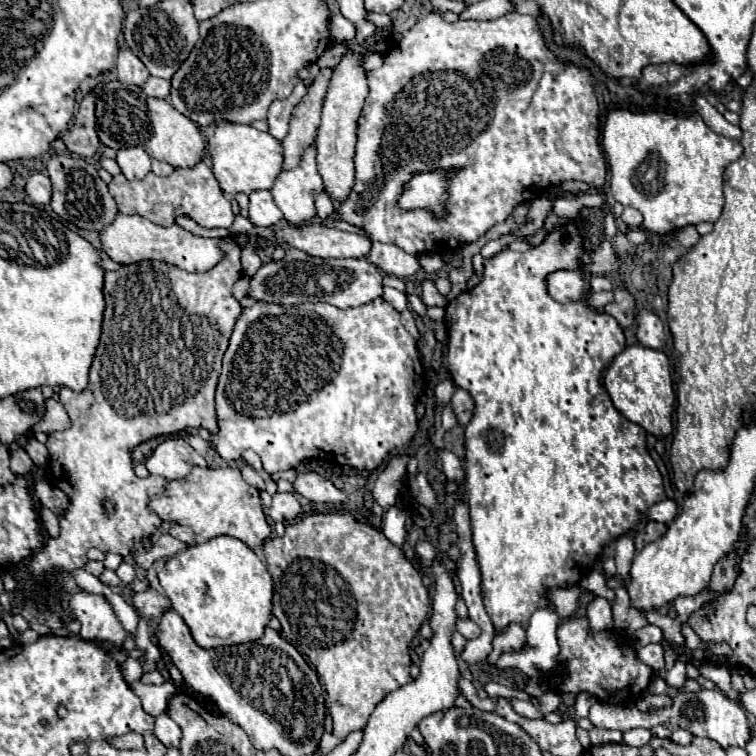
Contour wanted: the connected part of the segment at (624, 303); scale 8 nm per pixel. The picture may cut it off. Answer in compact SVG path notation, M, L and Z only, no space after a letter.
M618 288L612 294L614 294L614 302L606 304L604 312L614 316L622 328L632 326L634 324L634 316L636 316L636 312L634 312L634 298L628 294L626 288Z

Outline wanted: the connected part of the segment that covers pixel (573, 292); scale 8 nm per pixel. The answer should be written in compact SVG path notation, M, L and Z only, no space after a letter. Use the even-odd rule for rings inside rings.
M556 270L548 274L546 288L556 302L582 300L588 294L588 286L580 270Z

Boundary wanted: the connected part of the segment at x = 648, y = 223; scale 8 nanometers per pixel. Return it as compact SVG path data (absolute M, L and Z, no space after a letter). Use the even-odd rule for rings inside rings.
M616 108L606 114L602 128L602 146L610 164L610 188L616 202L622 206L634 206L642 212L642 228L654 234L666 234L682 226L696 226L698 222L716 222L722 214L724 194L722 176L724 168L742 156L742 144L710 130L698 112L690 116L672 114L666 110L636 112Z

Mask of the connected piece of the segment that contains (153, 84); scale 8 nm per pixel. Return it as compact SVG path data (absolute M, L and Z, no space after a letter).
M148 78L148 82L142 86L144 94L146 96L152 96L152 98L162 98L166 100L170 96L170 82L164 80L164 78Z

